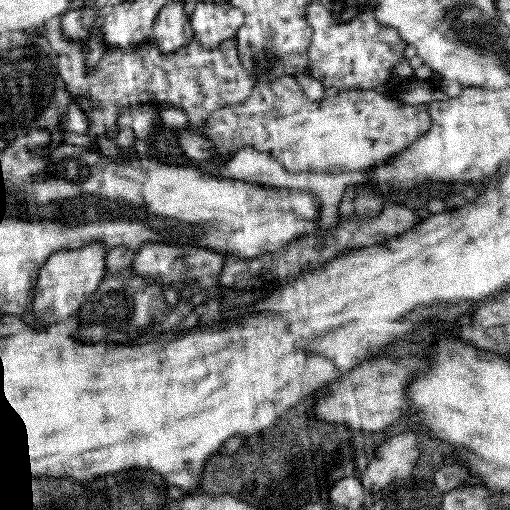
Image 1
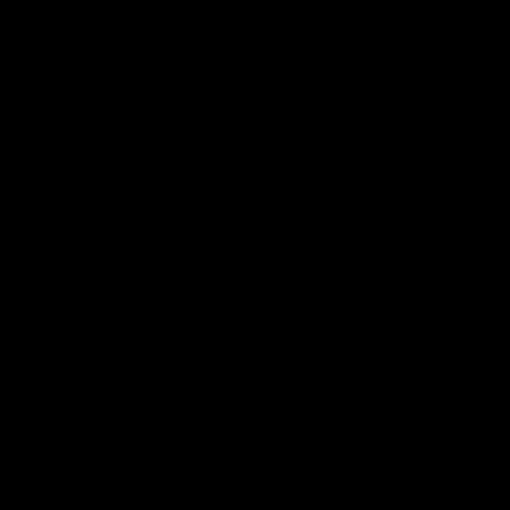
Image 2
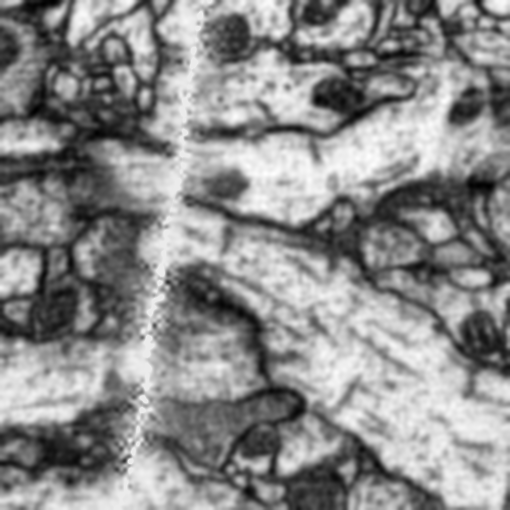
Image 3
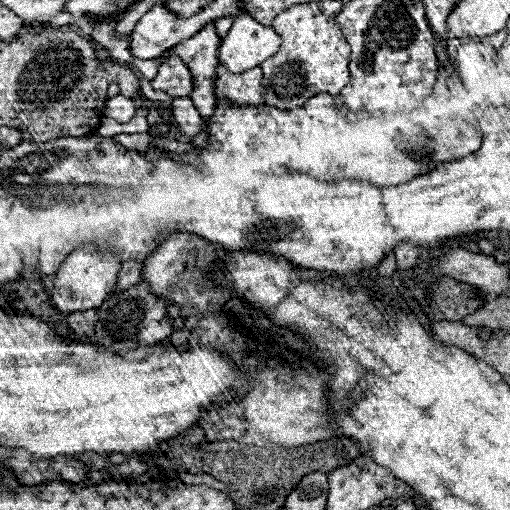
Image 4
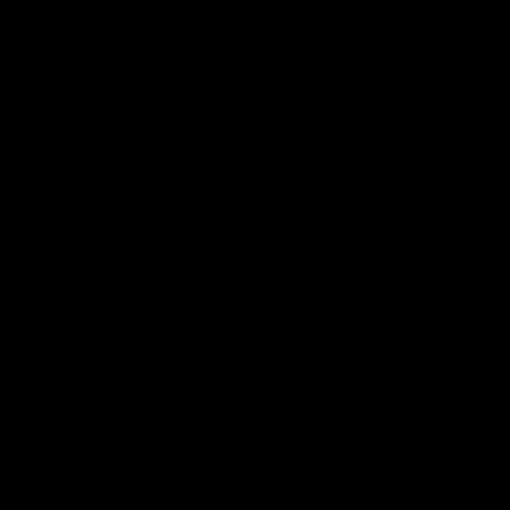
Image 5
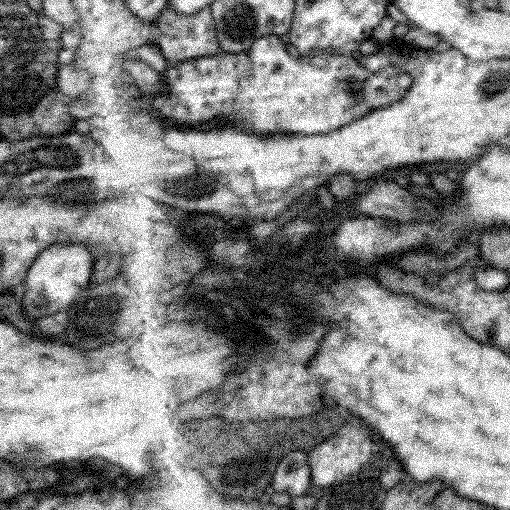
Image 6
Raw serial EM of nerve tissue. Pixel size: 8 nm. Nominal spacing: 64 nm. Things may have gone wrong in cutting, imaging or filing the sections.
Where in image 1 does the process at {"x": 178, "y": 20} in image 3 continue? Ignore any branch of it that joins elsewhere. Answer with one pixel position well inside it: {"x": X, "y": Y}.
{"x": 213, "y": 23}

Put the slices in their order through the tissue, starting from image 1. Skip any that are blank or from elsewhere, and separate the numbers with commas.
1, 6, 4, 3

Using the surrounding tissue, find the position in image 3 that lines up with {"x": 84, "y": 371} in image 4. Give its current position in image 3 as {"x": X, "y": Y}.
{"x": 22, "y": 354}

